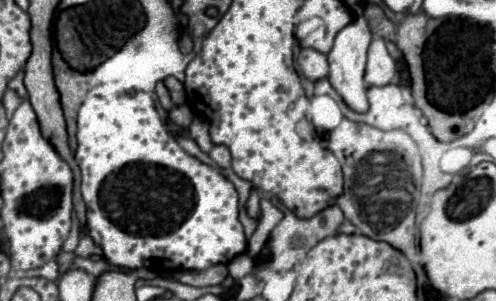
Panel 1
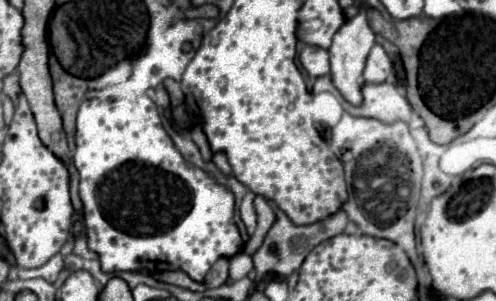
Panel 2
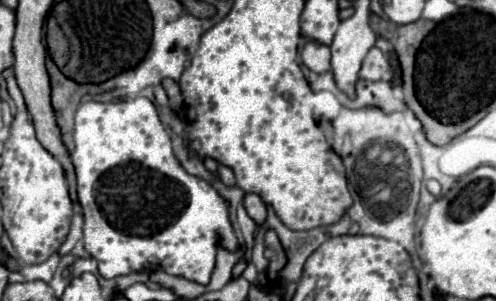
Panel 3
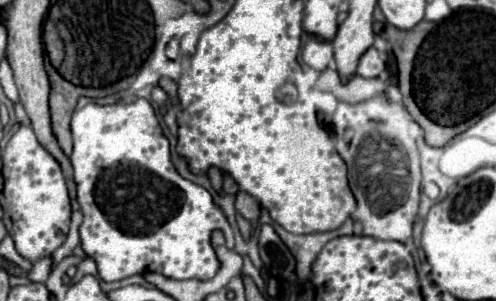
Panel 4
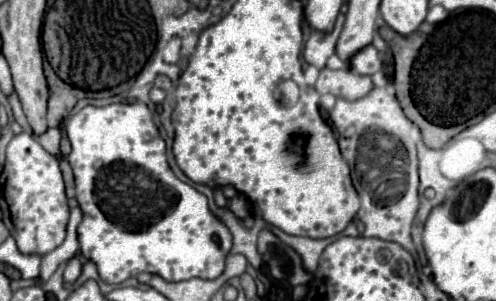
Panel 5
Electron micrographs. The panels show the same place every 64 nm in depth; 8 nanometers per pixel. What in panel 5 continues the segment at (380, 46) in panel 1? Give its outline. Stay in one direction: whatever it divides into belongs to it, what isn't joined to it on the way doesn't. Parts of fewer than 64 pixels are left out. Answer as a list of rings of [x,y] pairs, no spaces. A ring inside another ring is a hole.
[[[374,46],[362,48],[358,54],[354,54],[350,58],[350,70],[354,70],[356,74],[362,74],[362,76],[372,76],[372,74],[380,72],[382,60],[378,56],[378,50]]]

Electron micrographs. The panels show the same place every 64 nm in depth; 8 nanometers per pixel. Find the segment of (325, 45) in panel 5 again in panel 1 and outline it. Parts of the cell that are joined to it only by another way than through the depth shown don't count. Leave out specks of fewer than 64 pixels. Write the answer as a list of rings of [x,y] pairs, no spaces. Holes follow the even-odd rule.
[[[302,48],[300,56],[298,56],[298,66],[300,66],[302,74],[312,82],[328,76],[328,58],[326,58],[326,54],[320,54],[316,50]]]

